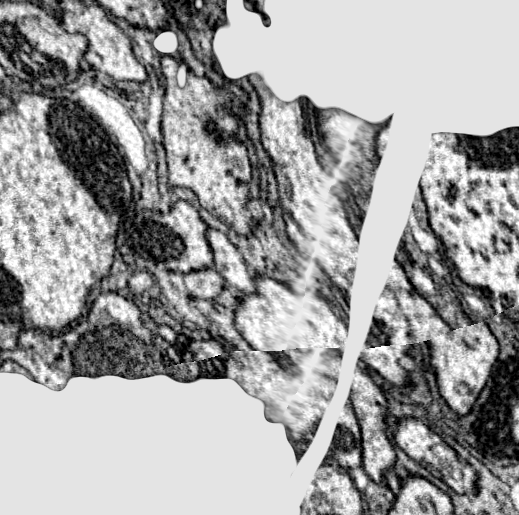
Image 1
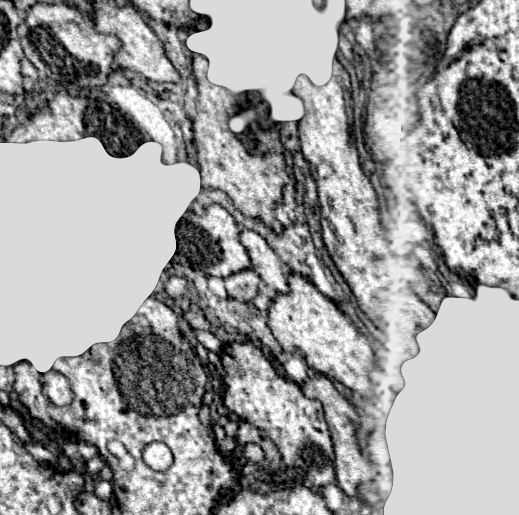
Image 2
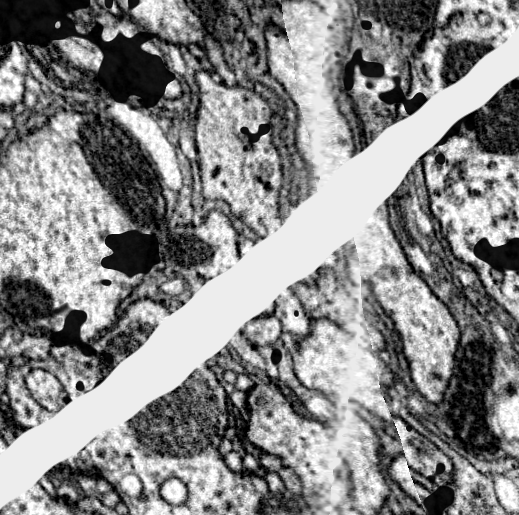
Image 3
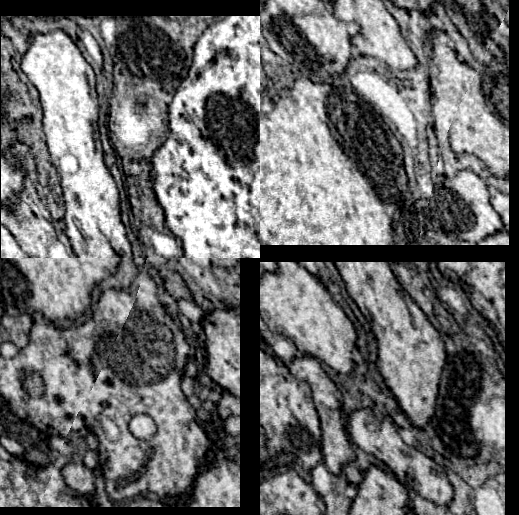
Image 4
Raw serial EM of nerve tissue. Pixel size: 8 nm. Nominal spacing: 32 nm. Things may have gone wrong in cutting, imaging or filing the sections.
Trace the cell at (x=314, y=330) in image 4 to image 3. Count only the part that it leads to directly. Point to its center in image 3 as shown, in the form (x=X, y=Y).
(x=326, y=360)

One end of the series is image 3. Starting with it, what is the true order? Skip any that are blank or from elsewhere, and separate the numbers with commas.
3, 1, 2, 4

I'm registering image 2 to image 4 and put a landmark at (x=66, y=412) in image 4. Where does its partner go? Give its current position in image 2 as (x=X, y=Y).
(x=92, y=417)

